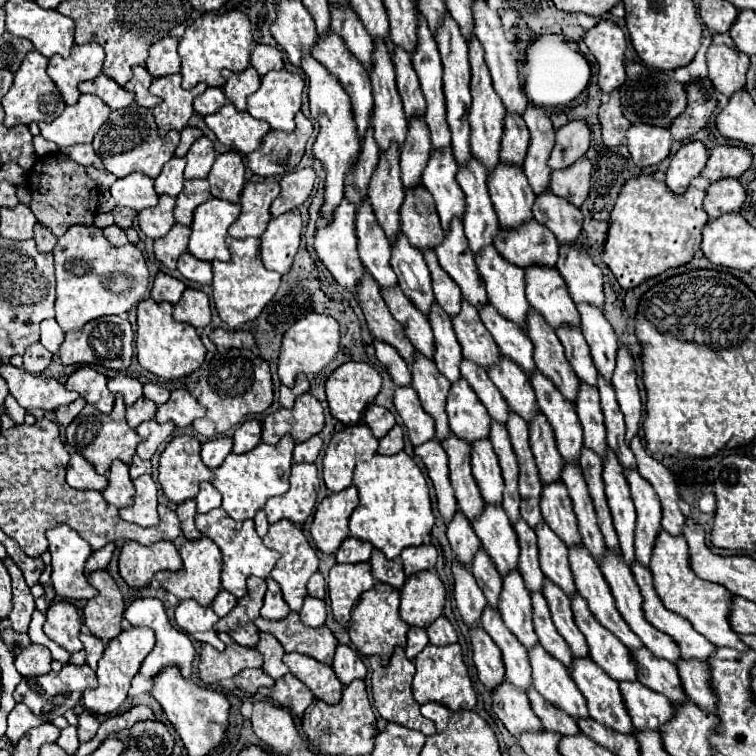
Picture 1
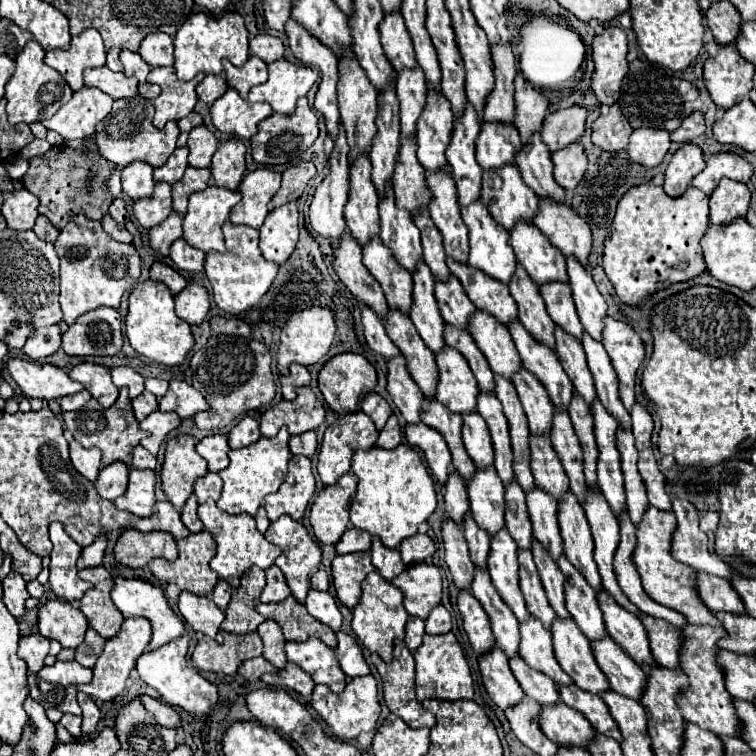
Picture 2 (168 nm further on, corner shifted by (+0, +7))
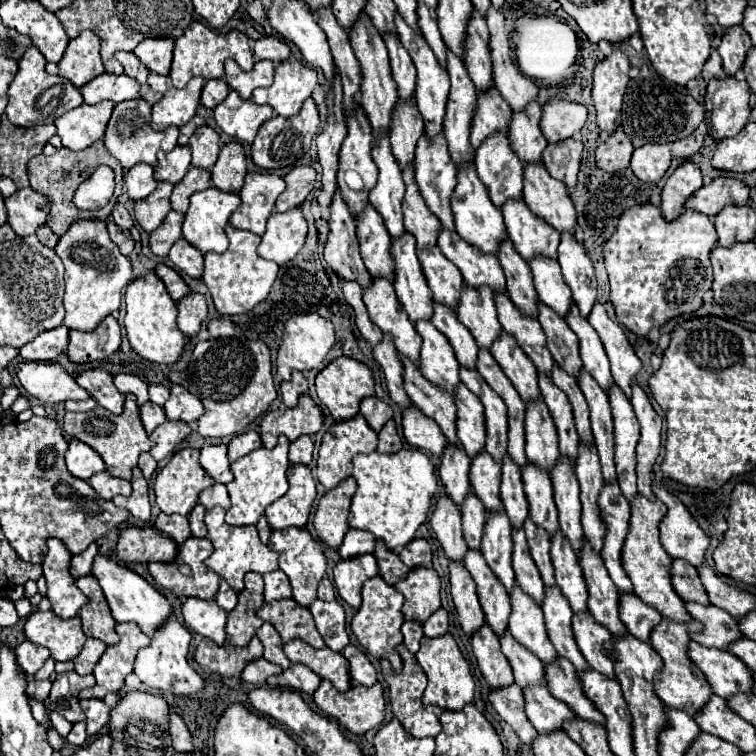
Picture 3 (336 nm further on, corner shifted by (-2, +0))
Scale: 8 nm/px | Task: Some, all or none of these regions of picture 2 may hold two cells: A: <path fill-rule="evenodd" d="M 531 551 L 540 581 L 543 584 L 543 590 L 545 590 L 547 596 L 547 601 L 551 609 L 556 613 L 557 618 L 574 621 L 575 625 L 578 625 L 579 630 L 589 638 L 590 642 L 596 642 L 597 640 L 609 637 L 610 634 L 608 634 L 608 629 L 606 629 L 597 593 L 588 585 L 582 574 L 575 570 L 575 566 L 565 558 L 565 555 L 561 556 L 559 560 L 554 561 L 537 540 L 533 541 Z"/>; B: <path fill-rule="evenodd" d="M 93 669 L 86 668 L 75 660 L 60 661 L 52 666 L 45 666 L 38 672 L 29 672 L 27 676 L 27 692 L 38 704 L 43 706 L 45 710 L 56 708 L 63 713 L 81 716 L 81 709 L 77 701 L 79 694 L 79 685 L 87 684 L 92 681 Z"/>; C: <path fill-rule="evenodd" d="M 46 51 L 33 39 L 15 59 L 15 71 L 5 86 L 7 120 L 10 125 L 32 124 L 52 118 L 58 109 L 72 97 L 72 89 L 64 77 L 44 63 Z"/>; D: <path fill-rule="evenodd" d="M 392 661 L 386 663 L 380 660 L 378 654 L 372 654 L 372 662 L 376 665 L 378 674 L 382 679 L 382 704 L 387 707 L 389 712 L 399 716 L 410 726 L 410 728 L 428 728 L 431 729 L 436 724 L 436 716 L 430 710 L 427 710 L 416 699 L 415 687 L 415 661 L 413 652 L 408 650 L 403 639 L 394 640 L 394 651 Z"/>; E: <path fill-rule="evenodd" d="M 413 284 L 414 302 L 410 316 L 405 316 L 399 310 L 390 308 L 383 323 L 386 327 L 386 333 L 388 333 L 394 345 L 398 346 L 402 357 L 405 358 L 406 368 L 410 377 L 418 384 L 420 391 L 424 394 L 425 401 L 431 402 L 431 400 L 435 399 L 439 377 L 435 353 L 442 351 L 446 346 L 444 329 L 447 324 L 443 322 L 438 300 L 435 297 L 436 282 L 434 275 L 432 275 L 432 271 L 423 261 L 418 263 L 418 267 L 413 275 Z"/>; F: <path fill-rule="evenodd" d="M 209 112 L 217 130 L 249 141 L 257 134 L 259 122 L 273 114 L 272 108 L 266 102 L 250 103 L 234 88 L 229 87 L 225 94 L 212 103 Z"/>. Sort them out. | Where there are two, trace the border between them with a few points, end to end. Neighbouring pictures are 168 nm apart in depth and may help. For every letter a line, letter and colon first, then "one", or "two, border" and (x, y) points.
A: two, border (557, 561), (558, 569), (564, 579), (565, 608), (570, 614), (571, 619)
B: one
C: one
D: one
E: two, border (409, 316), (422, 341), (429, 349), (435, 352)
F: one

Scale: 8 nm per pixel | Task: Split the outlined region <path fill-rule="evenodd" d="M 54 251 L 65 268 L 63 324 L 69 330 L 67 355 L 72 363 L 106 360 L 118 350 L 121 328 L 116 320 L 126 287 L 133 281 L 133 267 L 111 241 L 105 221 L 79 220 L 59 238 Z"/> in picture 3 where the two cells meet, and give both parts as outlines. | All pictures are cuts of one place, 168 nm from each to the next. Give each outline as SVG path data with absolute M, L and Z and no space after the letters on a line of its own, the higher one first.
M79 220L59 238L54 251L65 268L63 324L68 330L88 332L100 324L107 315L116 315L120 309L126 287L133 281L133 267L111 241L105 221Z
M107 315L100 324L88 332L69 330L67 355L72 363L88 364L106 360L118 350L121 328L116 315Z

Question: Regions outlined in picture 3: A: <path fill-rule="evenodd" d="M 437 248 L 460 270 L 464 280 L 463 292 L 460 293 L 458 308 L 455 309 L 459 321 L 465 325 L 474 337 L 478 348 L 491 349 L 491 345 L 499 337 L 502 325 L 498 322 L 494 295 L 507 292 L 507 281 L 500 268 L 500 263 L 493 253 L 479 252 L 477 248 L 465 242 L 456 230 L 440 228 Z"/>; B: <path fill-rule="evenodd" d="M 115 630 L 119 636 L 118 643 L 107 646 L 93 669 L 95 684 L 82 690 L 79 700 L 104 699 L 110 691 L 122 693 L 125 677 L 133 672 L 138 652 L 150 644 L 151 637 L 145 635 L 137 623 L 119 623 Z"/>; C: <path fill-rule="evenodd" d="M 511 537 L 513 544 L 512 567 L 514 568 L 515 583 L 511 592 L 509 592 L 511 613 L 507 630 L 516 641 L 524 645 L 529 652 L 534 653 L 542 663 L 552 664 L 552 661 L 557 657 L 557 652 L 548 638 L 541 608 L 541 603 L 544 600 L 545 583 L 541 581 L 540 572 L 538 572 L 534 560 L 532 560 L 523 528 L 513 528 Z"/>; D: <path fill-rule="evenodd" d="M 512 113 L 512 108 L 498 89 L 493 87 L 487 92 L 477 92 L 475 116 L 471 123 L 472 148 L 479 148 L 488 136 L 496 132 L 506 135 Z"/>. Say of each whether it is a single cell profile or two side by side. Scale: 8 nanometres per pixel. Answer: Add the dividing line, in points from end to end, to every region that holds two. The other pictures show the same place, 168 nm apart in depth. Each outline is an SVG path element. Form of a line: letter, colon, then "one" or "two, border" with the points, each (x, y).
A: two, border (465, 284), (471, 287), (486, 286), (494, 294)
B: one
C: two, border (515, 581), (527, 594), (540, 605)
D: one

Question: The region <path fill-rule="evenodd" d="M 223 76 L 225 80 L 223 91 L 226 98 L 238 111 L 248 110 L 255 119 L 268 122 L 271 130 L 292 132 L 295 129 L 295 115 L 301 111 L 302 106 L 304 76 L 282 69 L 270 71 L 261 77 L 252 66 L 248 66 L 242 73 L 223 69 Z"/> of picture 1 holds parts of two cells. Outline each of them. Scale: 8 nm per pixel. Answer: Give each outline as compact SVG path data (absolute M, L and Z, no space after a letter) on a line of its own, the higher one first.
M248 66L242 73L223 69L223 76L223 91L227 100L232 102L238 111L247 110L247 97L259 89L261 75L254 67Z
M285 69L270 71L261 77L259 89L247 97L250 115L268 122L271 130L292 132L295 115L301 111L303 77Z

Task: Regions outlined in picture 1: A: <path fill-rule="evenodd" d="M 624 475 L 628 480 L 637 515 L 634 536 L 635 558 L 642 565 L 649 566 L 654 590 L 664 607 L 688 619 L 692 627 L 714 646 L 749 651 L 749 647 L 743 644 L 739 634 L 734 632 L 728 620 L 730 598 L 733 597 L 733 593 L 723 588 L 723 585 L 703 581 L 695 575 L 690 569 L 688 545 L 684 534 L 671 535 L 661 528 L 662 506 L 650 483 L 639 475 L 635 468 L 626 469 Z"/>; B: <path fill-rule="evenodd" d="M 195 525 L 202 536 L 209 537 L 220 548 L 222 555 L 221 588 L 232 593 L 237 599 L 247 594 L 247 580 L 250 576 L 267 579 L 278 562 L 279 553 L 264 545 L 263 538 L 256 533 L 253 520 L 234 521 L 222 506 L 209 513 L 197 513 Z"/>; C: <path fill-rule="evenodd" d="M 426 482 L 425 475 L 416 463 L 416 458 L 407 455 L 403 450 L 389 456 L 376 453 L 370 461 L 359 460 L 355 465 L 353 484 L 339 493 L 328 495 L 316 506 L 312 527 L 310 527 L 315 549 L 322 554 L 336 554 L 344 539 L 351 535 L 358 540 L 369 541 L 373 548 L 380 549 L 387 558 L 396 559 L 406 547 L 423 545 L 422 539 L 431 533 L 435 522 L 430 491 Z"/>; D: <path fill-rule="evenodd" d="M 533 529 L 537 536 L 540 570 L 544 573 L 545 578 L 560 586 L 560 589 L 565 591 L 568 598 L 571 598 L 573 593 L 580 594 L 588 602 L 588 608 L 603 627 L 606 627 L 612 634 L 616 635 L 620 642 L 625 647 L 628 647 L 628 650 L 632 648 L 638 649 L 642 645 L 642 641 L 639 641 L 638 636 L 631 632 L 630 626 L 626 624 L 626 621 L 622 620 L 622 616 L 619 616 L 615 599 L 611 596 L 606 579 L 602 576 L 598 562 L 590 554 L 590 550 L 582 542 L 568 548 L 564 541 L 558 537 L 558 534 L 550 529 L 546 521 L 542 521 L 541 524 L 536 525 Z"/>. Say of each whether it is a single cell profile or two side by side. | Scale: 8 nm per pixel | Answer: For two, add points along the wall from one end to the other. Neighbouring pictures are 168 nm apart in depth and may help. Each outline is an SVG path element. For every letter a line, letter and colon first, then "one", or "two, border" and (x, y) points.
A: two, border (661, 528), (653, 541), (649, 565)
B: one
C: two, border (353, 484), (357, 490), (358, 503), (349, 516), (348, 532), (350, 534)
D: two, border (569, 548), (567, 559), (573, 576), (574, 588), (577, 592)

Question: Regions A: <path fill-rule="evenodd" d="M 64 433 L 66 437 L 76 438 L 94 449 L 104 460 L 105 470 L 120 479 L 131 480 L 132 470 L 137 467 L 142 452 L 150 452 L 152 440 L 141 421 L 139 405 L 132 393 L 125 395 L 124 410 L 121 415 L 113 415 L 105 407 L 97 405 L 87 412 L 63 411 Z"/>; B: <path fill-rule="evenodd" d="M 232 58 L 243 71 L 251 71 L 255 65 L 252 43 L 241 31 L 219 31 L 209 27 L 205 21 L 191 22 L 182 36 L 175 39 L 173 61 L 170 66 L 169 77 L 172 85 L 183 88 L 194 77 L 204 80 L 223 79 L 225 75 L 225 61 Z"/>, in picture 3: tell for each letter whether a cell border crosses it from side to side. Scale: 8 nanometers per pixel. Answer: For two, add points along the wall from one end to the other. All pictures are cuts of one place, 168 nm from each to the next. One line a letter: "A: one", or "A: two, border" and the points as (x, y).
A: one
B: one

